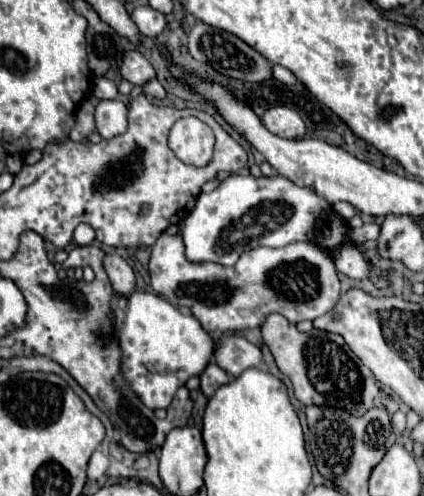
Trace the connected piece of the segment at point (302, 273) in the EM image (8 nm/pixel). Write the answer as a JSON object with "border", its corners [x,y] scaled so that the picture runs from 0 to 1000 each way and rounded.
{"border":[[[417,452],[417,460],[417,472],[384,468],[356,504],[356,581],[408,617],[446,621],[493,673],[512,665],[573,669],[611,661],[644,629],[691,653],[743,645],[776,629],[800,605],[804,573],[795,544],[781,512],[757,496],[700,488],[672,500],[597,500],[573,508],[554,536],[531,540],[526,532],[455,532],[441,524],[427,452]]]}

